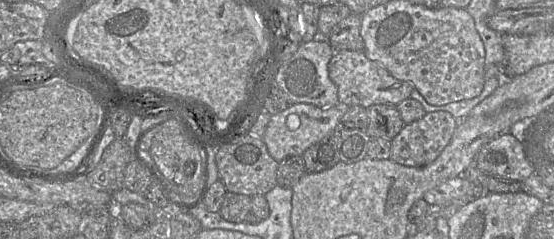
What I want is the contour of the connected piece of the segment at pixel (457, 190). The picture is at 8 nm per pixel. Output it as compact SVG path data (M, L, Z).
M464 175L449 179L423 195L429 205L452 207L453 211L484 196L485 188L479 183L472 183Z

